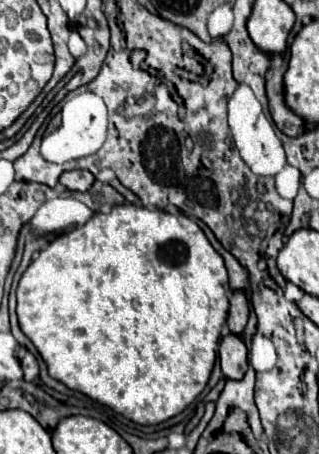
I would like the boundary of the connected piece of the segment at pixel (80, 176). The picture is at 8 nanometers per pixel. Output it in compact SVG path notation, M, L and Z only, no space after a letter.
M67 171L59 179L69 191L89 191L95 177L89 171Z

